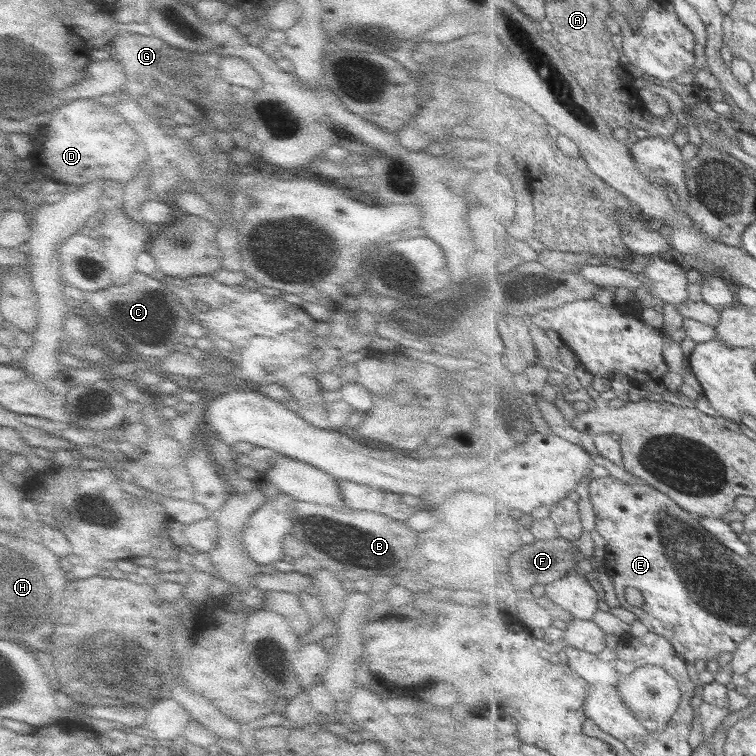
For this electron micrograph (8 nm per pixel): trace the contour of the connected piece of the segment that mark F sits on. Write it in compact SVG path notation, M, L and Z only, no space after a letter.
M527 539L526 545L522 545L522 548L514 554L514 560L511 562L516 590L530 592L536 584L549 585L564 578L568 572L578 569L578 554L580 554L578 548L573 547L566 539Z

